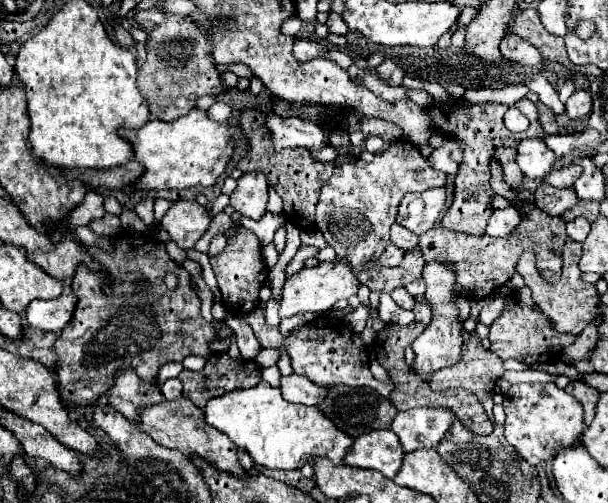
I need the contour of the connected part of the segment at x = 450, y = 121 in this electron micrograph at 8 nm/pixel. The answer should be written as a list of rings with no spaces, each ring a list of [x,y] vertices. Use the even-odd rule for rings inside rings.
[[[454,99],[446,103],[432,103],[428,107],[432,127],[446,133],[448,137],[456,139],[460,143],[460,149],[464,153],[458,173],[454,179],[454,201],[446,215],[442,217],[442,225],[452,231],[464,231],[470,235],[482,235],[486,231],[486,223],[494,211],[492,199],[494,189],[490,187],[490,163],[494,161],[494,145],[492,139],[514,135],[504,127],[504,113],[508,111],[508,105],[502,103],[466,103],[464,99]]]

